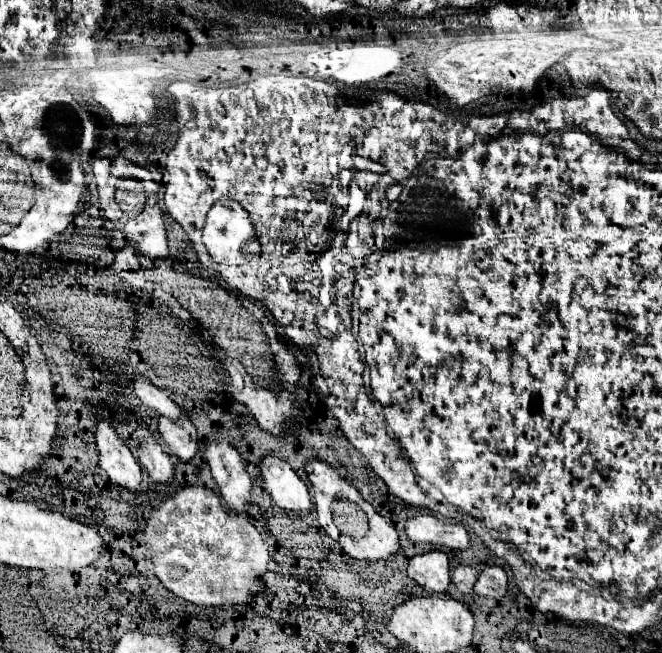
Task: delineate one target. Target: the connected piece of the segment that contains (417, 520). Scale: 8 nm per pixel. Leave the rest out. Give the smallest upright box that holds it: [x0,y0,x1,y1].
[406,515,470,549]

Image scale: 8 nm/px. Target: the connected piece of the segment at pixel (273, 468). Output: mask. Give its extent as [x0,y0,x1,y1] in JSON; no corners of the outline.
[262,455,312,513]

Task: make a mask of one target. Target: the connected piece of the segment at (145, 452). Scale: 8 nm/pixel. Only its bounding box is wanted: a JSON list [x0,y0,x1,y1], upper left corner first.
[138,437,174,485]

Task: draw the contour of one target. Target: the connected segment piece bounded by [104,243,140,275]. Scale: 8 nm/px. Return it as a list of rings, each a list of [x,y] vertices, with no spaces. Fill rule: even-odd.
[[[128,243],[126,247],[118,249],[116,251],[116,257],[114,257],[114,263],[110,267],[106,267],[106,275],[112,275],[112,273],[120,273],[120,271],[136,271],[140,269],[140,263],[138,263],[138,255],[134,251],[134,247]]]

